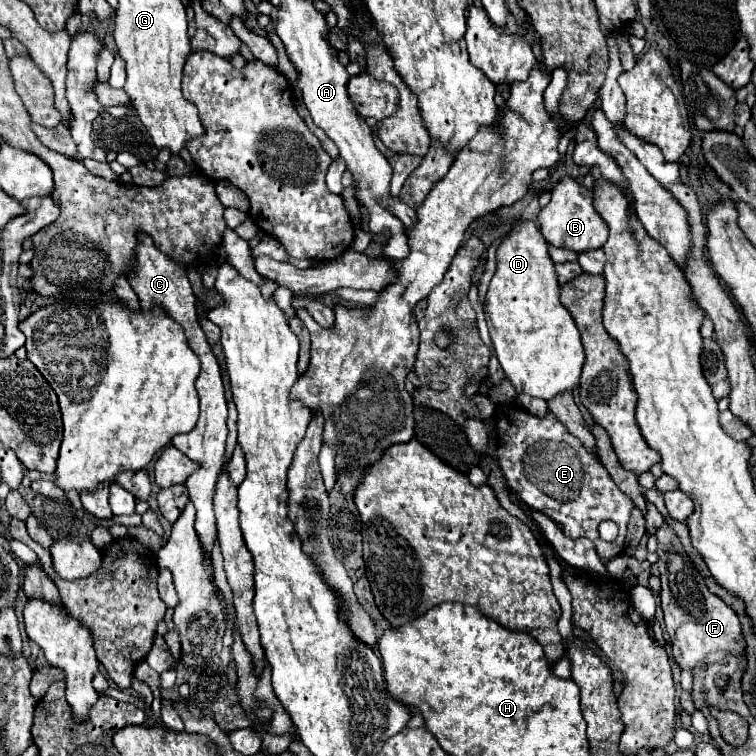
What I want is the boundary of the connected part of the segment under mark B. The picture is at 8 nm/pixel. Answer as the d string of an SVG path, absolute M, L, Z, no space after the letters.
M565 176L557 182L557 186L551 192L549 204L545 208L541 208L537 220L539 220L543 238L551 246L569 248L575 252L601 248L609 236L609 226L605 224L605 220L599 216L599 212L593 206L593 192L589 192L583 184L579 184L571 176Z

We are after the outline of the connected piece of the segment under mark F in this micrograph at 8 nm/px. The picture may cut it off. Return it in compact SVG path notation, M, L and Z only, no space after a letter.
M663 524L657 530L657 538L659 538L657 566L661 572L661 584L663 584L663 590L659 596L661 596L661 608L665 614L667 634L671 638L671 654L675 662L679 664L681 670L695 672L695 668L703 664L703 656L723 650L735 656L741 664L747 642L745 642L741 620L737 612L731 606L727 606L719 596L707 590L703 576L697 572L697 568L685 554L679 538L667 524Z

